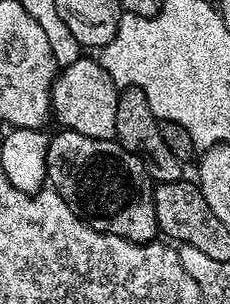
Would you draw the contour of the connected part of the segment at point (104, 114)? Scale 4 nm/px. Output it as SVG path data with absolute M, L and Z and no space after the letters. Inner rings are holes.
M79 56L71 65L62 67L56 81L53 82L50 109L54 119L57 118L64 129L90 136L91 139L115 140L117 137L115 114L118 112L119 94L119 88L98 59Z

